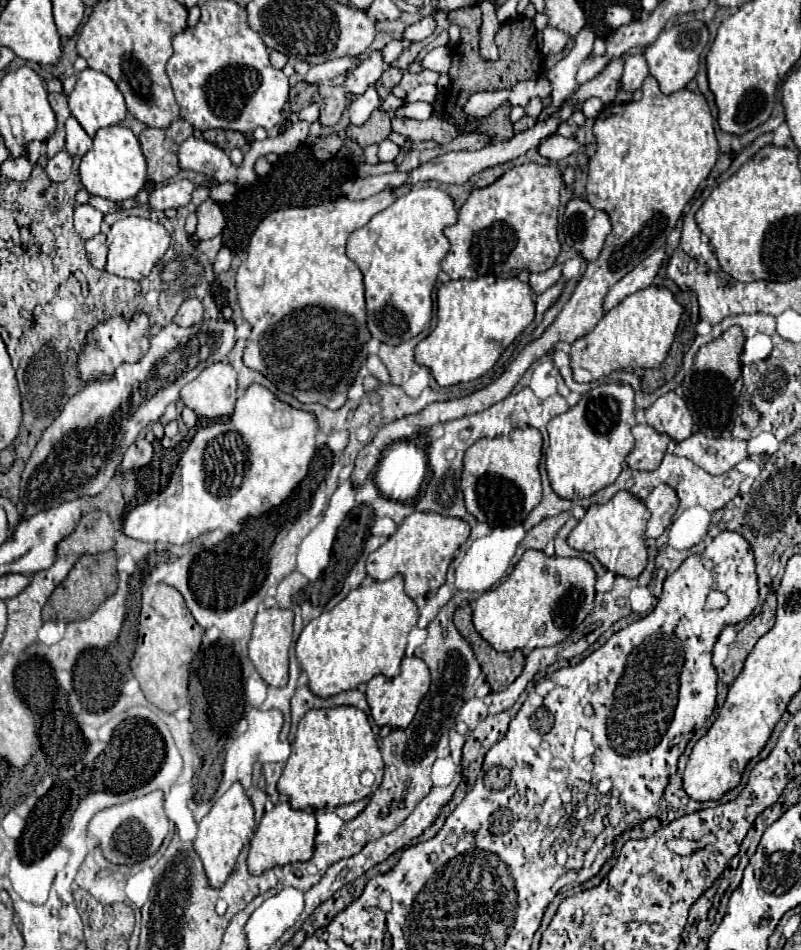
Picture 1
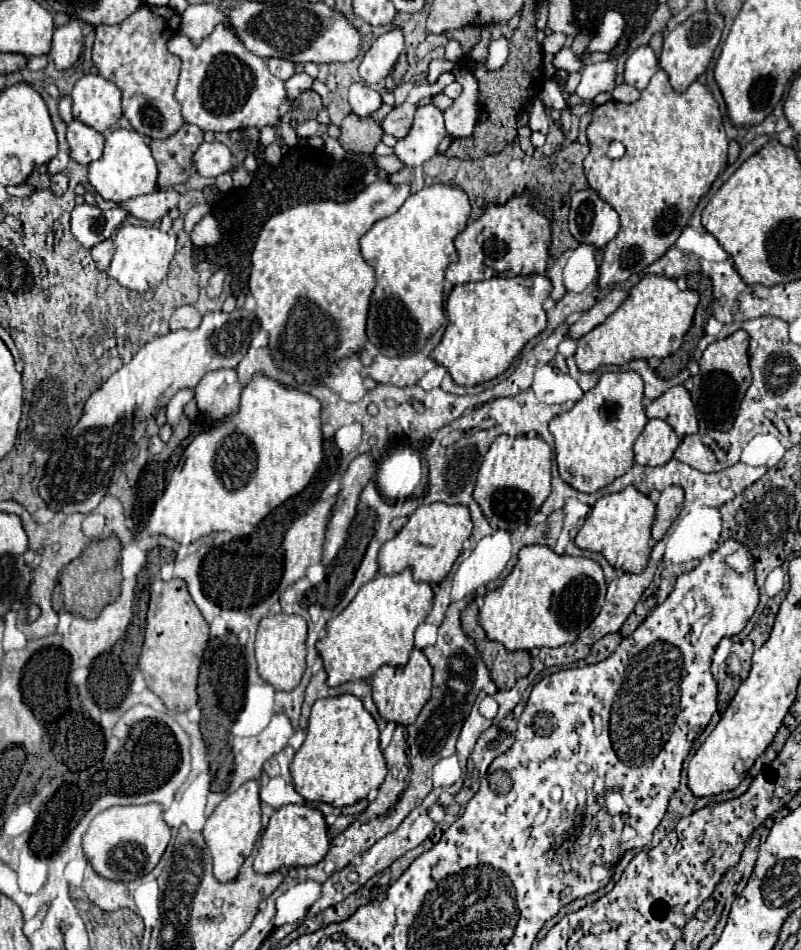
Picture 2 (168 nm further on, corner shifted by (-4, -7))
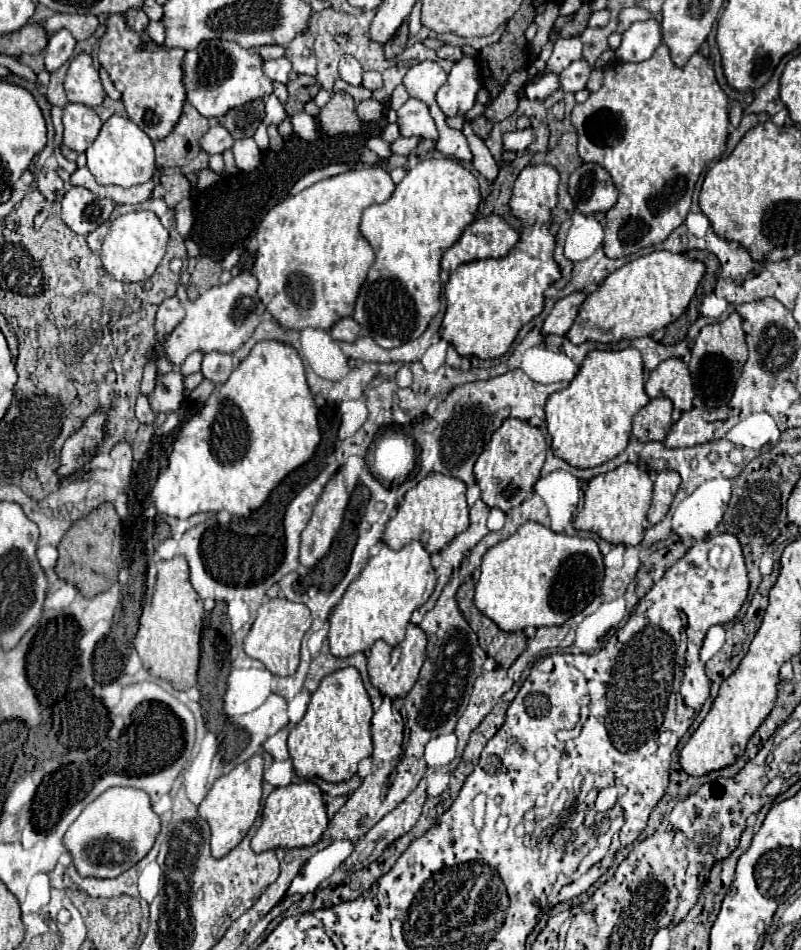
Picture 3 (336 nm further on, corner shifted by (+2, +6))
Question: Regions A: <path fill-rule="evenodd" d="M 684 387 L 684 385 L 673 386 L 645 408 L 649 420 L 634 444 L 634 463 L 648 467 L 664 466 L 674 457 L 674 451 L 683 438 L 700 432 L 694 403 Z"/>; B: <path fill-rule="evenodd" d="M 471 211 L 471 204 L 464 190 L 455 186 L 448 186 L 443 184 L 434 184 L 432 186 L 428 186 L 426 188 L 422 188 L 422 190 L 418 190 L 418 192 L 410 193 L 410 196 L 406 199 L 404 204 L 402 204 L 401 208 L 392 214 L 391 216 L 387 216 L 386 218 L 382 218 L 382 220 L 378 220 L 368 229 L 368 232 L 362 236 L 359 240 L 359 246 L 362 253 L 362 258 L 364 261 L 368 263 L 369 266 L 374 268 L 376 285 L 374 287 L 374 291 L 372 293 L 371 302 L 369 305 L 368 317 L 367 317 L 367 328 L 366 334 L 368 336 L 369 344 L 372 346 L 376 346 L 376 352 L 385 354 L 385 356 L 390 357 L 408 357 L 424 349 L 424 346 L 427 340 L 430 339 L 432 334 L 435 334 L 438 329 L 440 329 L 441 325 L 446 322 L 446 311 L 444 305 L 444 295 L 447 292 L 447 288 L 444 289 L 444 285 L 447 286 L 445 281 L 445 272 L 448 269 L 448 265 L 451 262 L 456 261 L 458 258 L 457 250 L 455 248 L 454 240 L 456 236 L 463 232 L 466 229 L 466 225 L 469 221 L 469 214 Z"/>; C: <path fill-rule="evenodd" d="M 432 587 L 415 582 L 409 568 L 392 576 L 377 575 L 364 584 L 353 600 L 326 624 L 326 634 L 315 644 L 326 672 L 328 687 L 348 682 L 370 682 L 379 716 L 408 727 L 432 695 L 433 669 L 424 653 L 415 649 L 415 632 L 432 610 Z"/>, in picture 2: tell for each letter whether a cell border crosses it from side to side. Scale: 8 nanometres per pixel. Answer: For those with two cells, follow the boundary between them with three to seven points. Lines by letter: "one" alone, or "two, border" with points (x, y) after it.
A: two, border (649, 419), (663, 419), (673, 429), (680, 441)
B: one
C: two, border (414, 648), (405, 664), (401, 667), (383, 665), (369, 679), (370, 681)

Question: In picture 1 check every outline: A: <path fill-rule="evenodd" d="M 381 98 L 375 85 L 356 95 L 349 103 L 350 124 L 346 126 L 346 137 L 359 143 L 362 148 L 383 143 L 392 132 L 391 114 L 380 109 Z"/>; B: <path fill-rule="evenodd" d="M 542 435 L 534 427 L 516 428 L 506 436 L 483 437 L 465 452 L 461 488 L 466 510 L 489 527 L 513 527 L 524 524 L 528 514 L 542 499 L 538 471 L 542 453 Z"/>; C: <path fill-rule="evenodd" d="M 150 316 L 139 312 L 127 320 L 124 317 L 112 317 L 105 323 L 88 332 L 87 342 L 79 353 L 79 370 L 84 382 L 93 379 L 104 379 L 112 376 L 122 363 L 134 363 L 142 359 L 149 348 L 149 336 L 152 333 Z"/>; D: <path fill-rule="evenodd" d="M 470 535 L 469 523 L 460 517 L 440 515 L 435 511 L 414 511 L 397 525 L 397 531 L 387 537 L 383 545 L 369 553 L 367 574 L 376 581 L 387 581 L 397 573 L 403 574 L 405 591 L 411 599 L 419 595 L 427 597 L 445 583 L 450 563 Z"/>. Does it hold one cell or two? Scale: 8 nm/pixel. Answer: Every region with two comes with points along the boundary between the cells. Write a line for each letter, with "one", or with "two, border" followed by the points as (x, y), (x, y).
A: two, border (379, 108), (376, 108), (360, 124), (350, 122)
B: one
C: one
D: one

